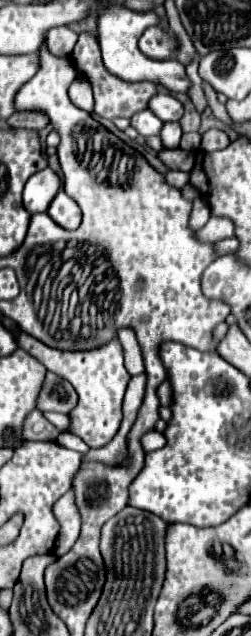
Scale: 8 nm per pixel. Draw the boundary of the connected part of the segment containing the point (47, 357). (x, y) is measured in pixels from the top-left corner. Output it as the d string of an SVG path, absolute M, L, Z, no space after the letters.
M21 332L17 336L17 344L25 352L29 352L33 358L37 358L41 364L45 364L45 368L49 372L53 372L57 376L65 376L65 380L69 380L73 384L73 388L77 390L79 402L75 406L75 410L71 412L71 420L73 420L71 432L77 434L79 438L83 438L83 442L89 448L101 448L101 446L109 444L121 426L121 420L123 420L121 402L123 402L127 382L131 378L123 366L123 346L121 346L119 338L113 338L111 342L103 344L99 348L93 348L93 350L65 352L65 350L49 348L43 342L39 342L37 338Z

